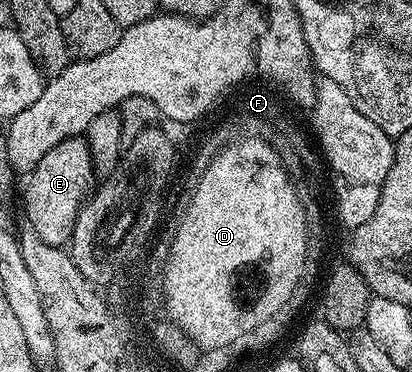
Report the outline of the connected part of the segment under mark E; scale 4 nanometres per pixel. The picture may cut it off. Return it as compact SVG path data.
M76 137L61 141L61 145L53 145L53 149L49 149L26 176L27 188L21 191L23 215L46 244L61 248L70 244L79 211L93 187L91 175L90 147L86 138Z

